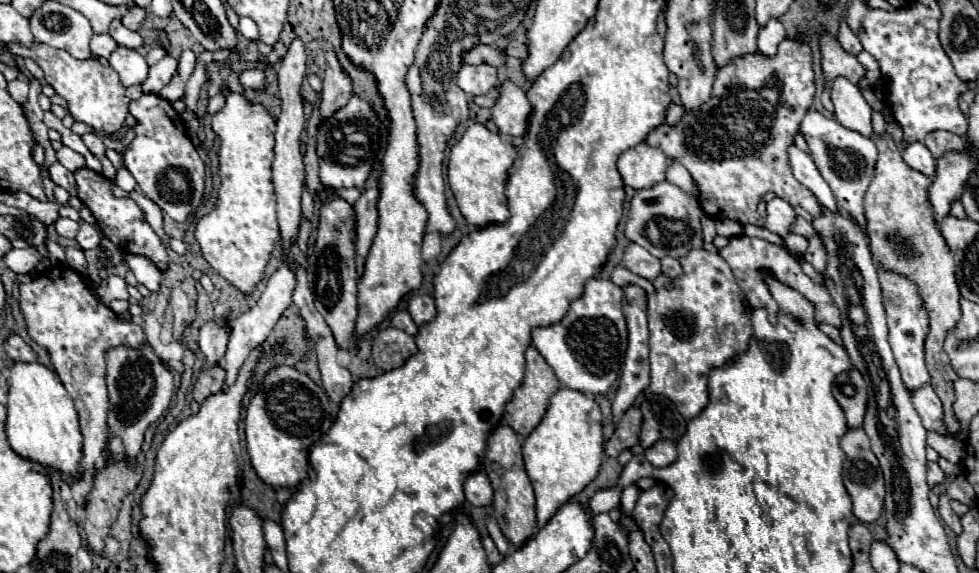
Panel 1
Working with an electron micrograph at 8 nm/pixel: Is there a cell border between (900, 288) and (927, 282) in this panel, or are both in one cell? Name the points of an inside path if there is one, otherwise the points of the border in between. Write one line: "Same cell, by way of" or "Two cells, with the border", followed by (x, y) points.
Two cells, with the border (877, 268), (889, 269), (890, 272), (906, 276), (918, 288), (919, 297), (922, 300), (922, 308), (929, 318), (928, 333), (923, 345), (926, 364)

